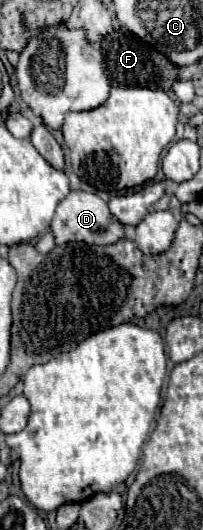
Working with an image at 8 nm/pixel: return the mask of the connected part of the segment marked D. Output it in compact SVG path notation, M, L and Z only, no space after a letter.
M72 191L64 201L58 203L56 217L50 225L56 245L66 245L70 241L84 241L88 245L110 245L124 237L124 227L112 219L108 205L94 193Z

